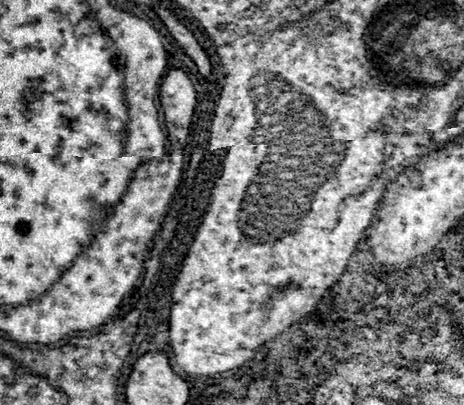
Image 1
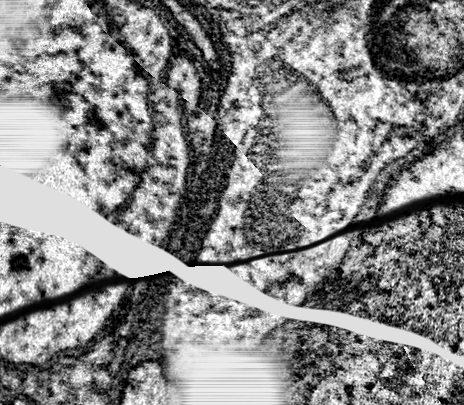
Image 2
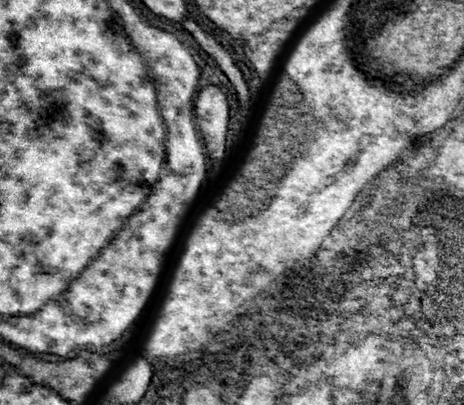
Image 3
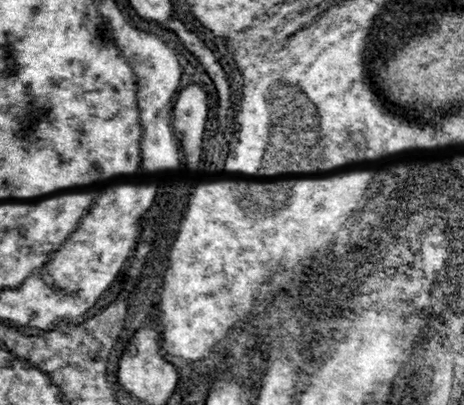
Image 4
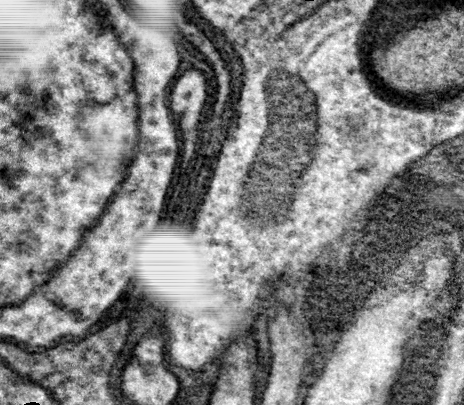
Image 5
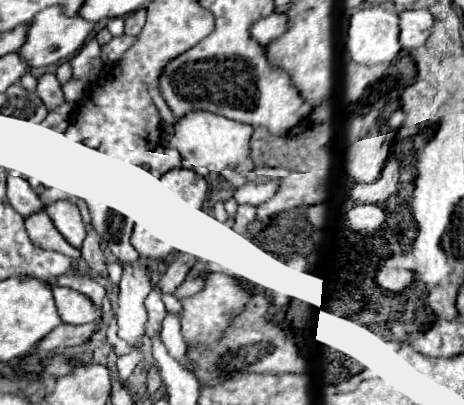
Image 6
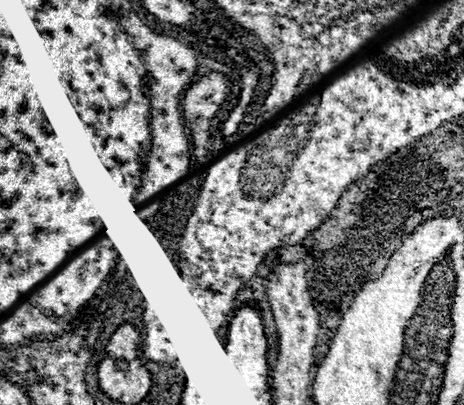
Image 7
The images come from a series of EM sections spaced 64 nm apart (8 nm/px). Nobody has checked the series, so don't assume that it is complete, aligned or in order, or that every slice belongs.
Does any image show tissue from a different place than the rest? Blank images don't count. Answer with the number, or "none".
6

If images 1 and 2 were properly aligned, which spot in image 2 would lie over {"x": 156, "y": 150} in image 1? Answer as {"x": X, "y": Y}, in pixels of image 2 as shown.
{"x": 180, "y": 160}

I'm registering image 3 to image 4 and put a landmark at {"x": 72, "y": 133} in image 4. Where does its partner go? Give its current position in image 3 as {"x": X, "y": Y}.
{"x": 90, "y": 133}

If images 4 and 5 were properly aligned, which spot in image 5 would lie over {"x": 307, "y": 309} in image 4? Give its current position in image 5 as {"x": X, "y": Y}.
{"x": 309, "y": 323}

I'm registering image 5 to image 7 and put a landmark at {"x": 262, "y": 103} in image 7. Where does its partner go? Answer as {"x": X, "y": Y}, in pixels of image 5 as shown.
{"x": 238, "y": 98}

